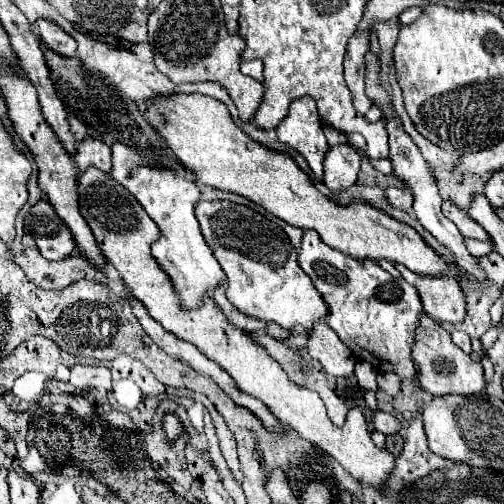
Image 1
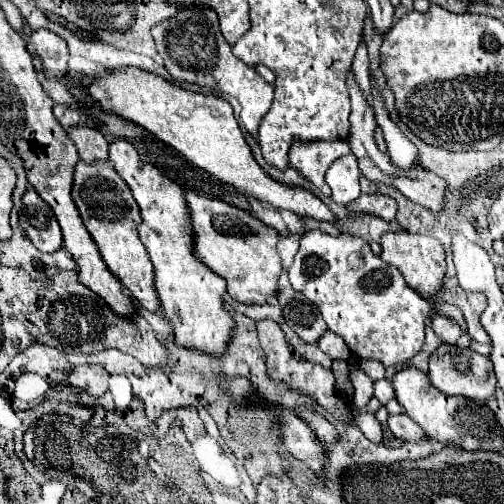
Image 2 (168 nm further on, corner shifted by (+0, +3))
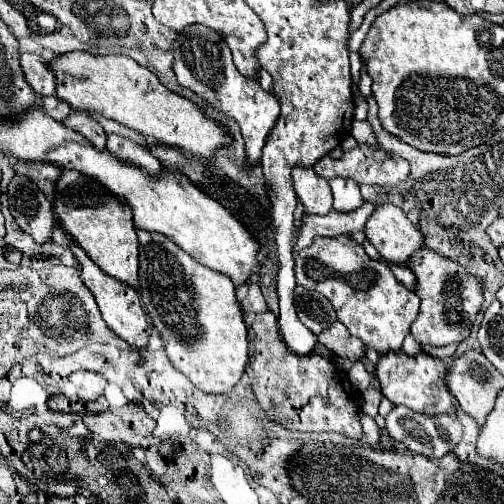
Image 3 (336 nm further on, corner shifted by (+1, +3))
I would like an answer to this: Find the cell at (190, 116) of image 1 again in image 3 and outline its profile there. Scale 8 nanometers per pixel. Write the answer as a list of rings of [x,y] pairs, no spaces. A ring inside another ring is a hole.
[[[71,51],[47,61],[55,73],[57,97],[69,103],[73,109],[95,111],[107,119],[115,119],[149,139],[181,147],[197,157],[211,157],[219,145],[227,145],[231,139],[225,129],[209,121],[197,105],[169,91],[157,75],[147,67],[125,55],[89,55],[83,51]]]

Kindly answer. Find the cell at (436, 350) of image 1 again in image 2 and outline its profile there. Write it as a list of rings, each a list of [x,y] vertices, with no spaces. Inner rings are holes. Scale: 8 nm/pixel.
[[[442,343],[428,359],[428,379],[430,383],[440,389],[446,395],[460,395],[476,401],[486,401],[488,397],[494,395],[496,389],[496,375],[492,369],[492,361],[488,357],[482,357],[480,353],[472,349],[458,349],[456,345]]]

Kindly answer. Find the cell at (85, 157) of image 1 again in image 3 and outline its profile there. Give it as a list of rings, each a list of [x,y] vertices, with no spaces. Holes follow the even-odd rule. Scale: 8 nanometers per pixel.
[[[77,111],[77,113],[71,113],[69,117],[63,119],[63,125],[79,131],[81,135],[85,135],[97,149],[103,149],[105,147],[105,131],[103,127],[87,113],[87,111]]]

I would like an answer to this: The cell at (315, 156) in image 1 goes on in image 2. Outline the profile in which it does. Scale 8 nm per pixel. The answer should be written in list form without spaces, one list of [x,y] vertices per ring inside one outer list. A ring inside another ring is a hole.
[[[296,141],[292,153],[288,153],[290,165],[296,167],[308,181],[312,181],[324,195],[330,195],[330,189],[324,181],[328,165],[350,153],[346,141]]]

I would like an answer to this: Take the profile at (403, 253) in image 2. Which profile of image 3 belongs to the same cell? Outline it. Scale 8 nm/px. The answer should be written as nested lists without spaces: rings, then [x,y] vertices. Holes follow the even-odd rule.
[[[391,203],[375,205],[375,211],[363,231],[367,241],[381,253],[383,259],[399,265],[405,265],[413,251],[423,245],[419,229],[399,207]]]

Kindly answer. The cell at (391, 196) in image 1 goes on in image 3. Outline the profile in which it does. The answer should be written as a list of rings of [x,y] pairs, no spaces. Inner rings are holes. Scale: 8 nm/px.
[[[363,203],[359,209],[351,213],[339,213],[331,211],[327,215],[303,215],[301,227],[297,231],[297,239],[293,245],[293,255],[311,245],[315,237],[339,237],[339,235],[351,235],[355,231],[361,231],[373,213],[371,203]]]

